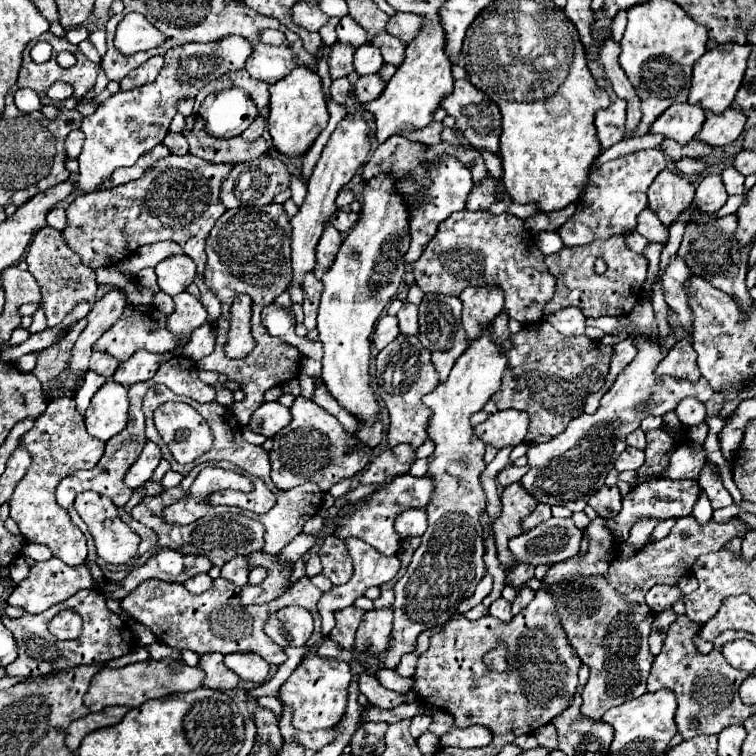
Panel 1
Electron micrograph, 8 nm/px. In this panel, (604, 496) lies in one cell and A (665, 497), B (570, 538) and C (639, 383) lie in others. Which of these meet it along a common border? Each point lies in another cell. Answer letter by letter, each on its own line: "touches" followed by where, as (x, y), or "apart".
A: touches (618, 511)
B: apart
C: touches (594, 493)

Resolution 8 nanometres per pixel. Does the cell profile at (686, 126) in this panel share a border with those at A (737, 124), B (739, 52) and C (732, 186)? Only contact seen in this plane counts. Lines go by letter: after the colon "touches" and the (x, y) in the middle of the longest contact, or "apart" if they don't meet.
A: touches (702, 125)
B: touches (696, 104)
C: apart

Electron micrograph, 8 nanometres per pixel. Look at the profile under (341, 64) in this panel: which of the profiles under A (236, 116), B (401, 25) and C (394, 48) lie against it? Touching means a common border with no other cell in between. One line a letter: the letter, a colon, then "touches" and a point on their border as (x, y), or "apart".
A: apart
B: apart
C: apart

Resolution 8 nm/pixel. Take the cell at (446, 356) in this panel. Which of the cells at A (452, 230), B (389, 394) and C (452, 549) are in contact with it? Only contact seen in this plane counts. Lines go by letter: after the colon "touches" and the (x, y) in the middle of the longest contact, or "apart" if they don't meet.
A: touches (441, 293)
B: touches (430, 356)
C: touches (455, 362)

